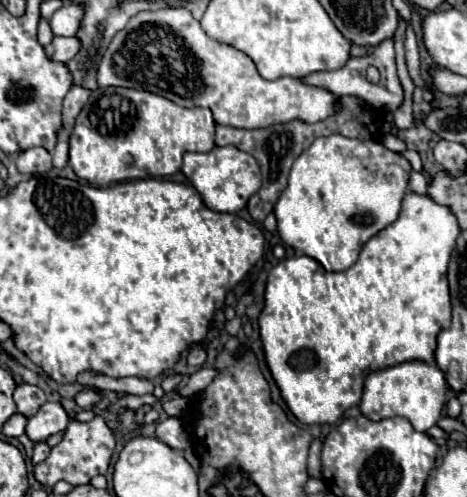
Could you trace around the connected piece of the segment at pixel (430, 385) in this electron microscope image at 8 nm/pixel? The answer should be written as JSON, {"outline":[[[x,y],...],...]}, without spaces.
{"outline":[[[412,360],[404,362],[398,366],[390,366],[384,370],[372,372],[366,382],[364,382],[364,394],[360,402],[360,410],[366,418],[370,420],[382,420],[382,418],[392,418],[392,416],[404,416],[410,420],[414,430],[426,432],[432,428],[444,408],[446,402],[446,378],[438,366]]]}

